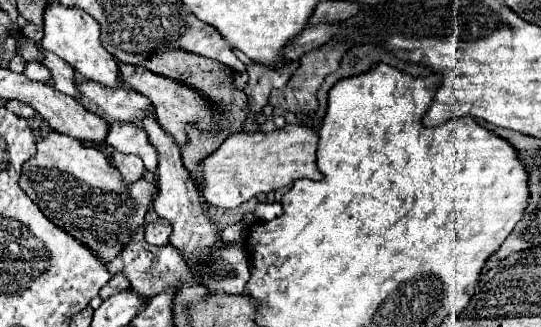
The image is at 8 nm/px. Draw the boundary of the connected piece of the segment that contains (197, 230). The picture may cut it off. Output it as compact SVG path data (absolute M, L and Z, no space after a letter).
M144 117L142 129L148 135L148 141L152 141L152 147L158 149L158 183L160 191L154 199L154 211L158 217L164 217L172 225L170 245L180 249L184 261L192 269L192 275L196 275L196 283L204 285L210 293L232 293L242 295L246 291L246 283L250 279L248 269L248 255L242 243L228 243L220 249L214 249L216 243L224 243L220 237L220 229L210 221L208 211L204 207L204 199L196 191L196 187L190 183L190 173L182 165L180 147L176 145L174 137L164 133L164 129L158 125L156 117Z

